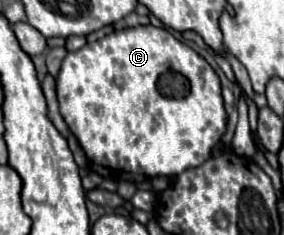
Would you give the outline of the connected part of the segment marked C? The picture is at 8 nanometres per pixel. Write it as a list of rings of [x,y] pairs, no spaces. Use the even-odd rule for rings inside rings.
[[[151,24],[125,28],[125,30],[113,32],[113,34],[107,34],[101,40],[85,44],[77,52],[69,52],[57,74],[57,100],[59,100],[59,112],[61,112],[63,120],[67,122],[67,126],[71,128],[71,132],[75,134],[75,138],[79,140],[83,152],[91,164],[91,170],[95,170],[97,174],[101,174],[105,178],[113,178],[117,182],[127,180],[127,182],[141,184],[141,182],[157,178],[157,176],[179,176],[187,168],[197,168],[211,156],[213,146],[221,140],[221,136],[225,134],[225,128],[227,128],[227,112],[225,112],[225,104],[223,104],[223,96],[221,96],[221,82],[219,82],[219,76],[215,74],[215,70],[207,64],[205,58],[201,58],[193,48],[185,46],[181,40],[177,40],[171,32],[167,32],[165,28],[155,28]]]

